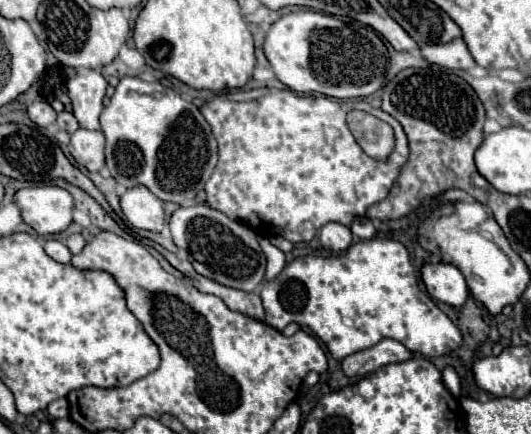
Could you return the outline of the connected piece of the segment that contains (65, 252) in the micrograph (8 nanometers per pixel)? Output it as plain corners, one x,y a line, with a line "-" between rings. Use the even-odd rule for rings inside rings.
46,240
44,242
44,250
46,250
46,254
50,258
54,258
56,262
62,262
62,264
68,264
70,258
72,258
68,246
64,242
60,242
60,240

